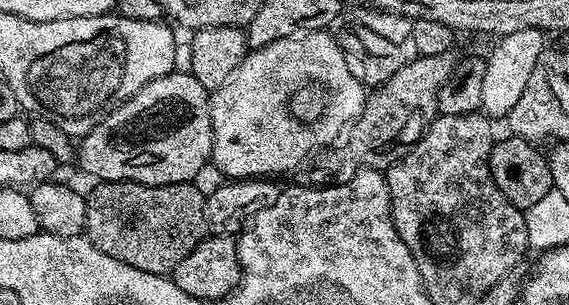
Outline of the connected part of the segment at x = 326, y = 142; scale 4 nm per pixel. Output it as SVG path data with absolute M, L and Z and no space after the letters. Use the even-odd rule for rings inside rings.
M330 30L309 31L300 33L293 37L285 37L281 41L273 41L264 47L256 47L248 50L247 56L241 61L241 65L237 65L237 69L233 69L233 73L229 77L229 81L225 81L225 85L221 85L217 90L210 92L211 101L211 124L213 125L213 145L211 146L210 162L215 163L217 170L223 174L228 180L237 179L254 179L256 177L279 177L275 175L283 175L286 171L291 171L303 158L314 156L316 152L324 147L331 146L352 121L361 113L361 109L365 105L368 92L365 90L363 83L358 74L353 70L352 64L343 56L343 50L339 47L338 38Z

